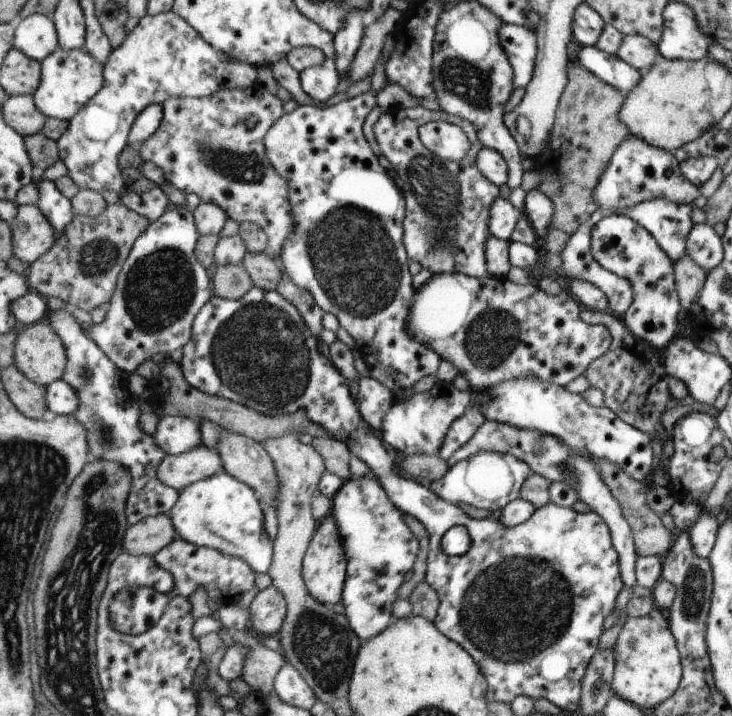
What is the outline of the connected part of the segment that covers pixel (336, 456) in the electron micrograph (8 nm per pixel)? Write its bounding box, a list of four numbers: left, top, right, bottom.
[310,437,350,482]

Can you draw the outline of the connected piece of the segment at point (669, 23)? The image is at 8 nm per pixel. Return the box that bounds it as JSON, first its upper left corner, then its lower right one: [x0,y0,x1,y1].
[656,2,715,61]

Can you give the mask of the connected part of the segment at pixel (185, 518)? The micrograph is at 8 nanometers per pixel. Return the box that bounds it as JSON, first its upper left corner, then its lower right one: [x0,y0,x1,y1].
[169,473,272,574]

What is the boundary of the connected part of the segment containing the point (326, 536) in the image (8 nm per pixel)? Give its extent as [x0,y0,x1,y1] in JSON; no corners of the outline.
[302,514,346,606]

